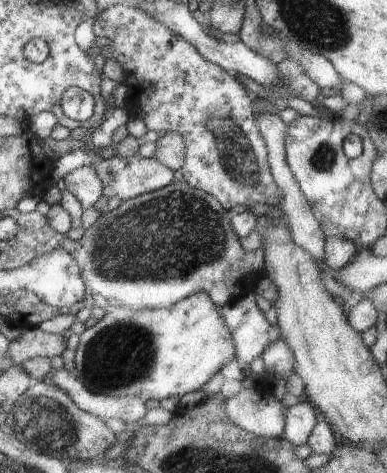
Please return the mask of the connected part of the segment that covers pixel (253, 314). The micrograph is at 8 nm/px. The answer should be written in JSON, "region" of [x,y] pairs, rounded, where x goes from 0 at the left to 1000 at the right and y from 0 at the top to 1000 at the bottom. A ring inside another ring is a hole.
{"region":[[[659,617],[576,645],[568,662],[599,698],[602,721],[610,723],[610,761],[625,772],[680,755],[705,721],[736,719],[726,691],[700,687],[685,662],[669,653]]]}

